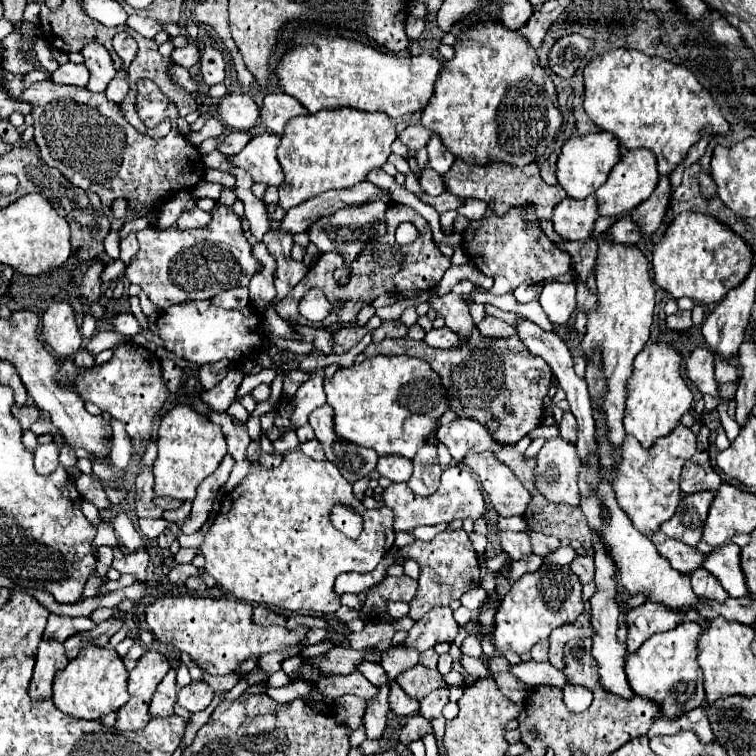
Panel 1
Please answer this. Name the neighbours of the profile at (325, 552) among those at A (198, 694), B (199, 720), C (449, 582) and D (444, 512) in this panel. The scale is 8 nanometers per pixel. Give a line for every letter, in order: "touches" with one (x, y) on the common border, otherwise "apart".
A: apart
B: apart
C: touches (358, 572)
D: touches (393, 516)

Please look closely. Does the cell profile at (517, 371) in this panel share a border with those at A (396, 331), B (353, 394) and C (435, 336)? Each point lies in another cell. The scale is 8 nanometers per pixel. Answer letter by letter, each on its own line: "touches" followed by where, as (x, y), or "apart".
A: touches (390, 338)
B: touches (428, 364)
C: touches (444, 348)

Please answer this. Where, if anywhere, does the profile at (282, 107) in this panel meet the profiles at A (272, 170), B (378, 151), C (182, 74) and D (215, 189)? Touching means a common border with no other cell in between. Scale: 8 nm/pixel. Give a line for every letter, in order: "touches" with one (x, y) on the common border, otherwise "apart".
A: touches (272, 132)
B: touches (291, 120)
C: apart
D: apart

